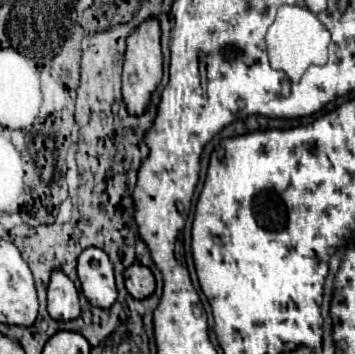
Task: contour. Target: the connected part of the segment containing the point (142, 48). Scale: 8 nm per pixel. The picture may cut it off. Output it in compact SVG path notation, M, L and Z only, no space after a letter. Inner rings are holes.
M150 18L142 22L128 38L124 70L122 70L122 96L130 116L142 116L150 104L156 86L162 80L162 52L160 52L160 24Z

